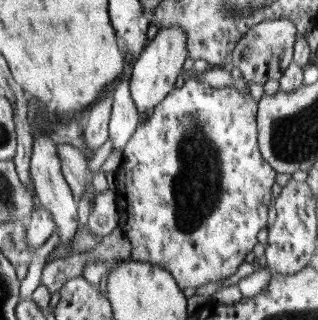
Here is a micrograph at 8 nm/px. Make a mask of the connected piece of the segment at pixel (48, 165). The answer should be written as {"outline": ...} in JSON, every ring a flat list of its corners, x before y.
{"outline":[[41,134,34,137,31,162,29,163,31,189,34,192,34,197,38,198,39,206,50,212,49,214,55,225,55,234,60,237,60,244,64,246,64,244,72,242,72,238,79,228,79,215,77,214,78,202,74,201,71,188,62,174,60,162,56,145,49,136]]}

